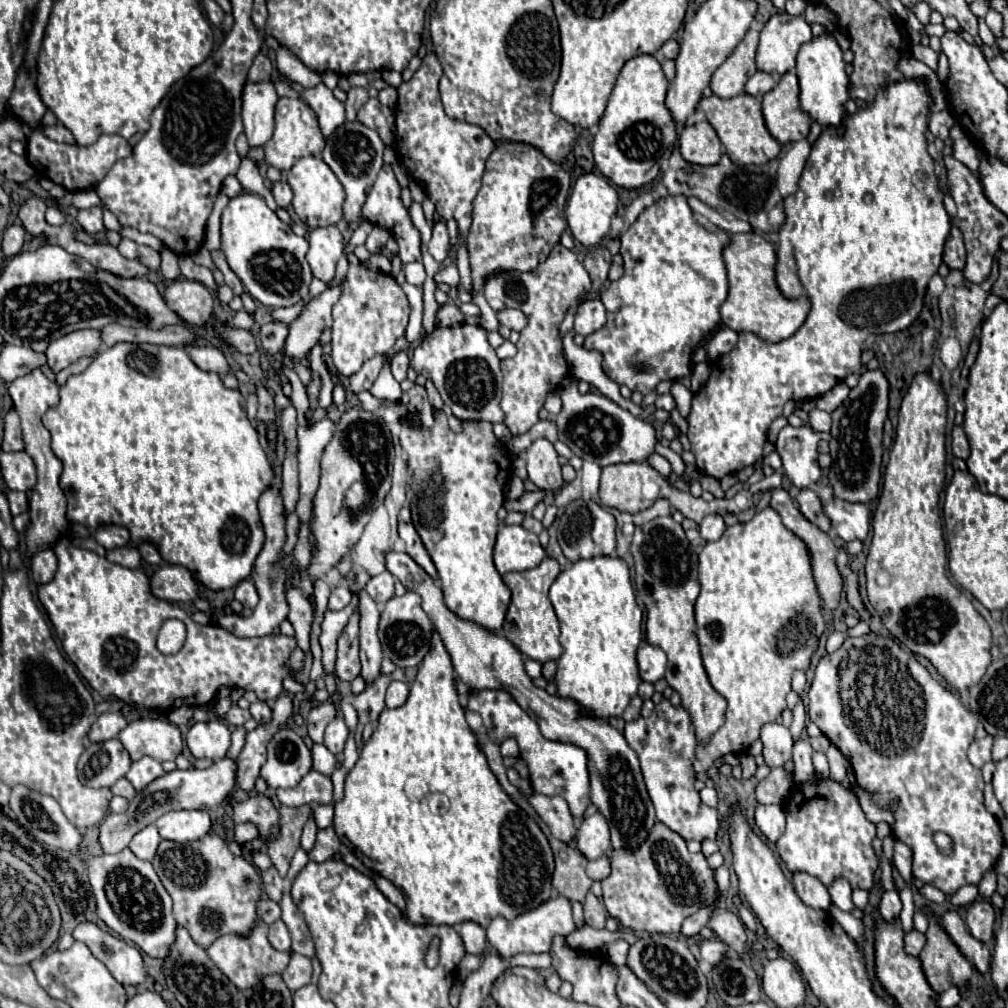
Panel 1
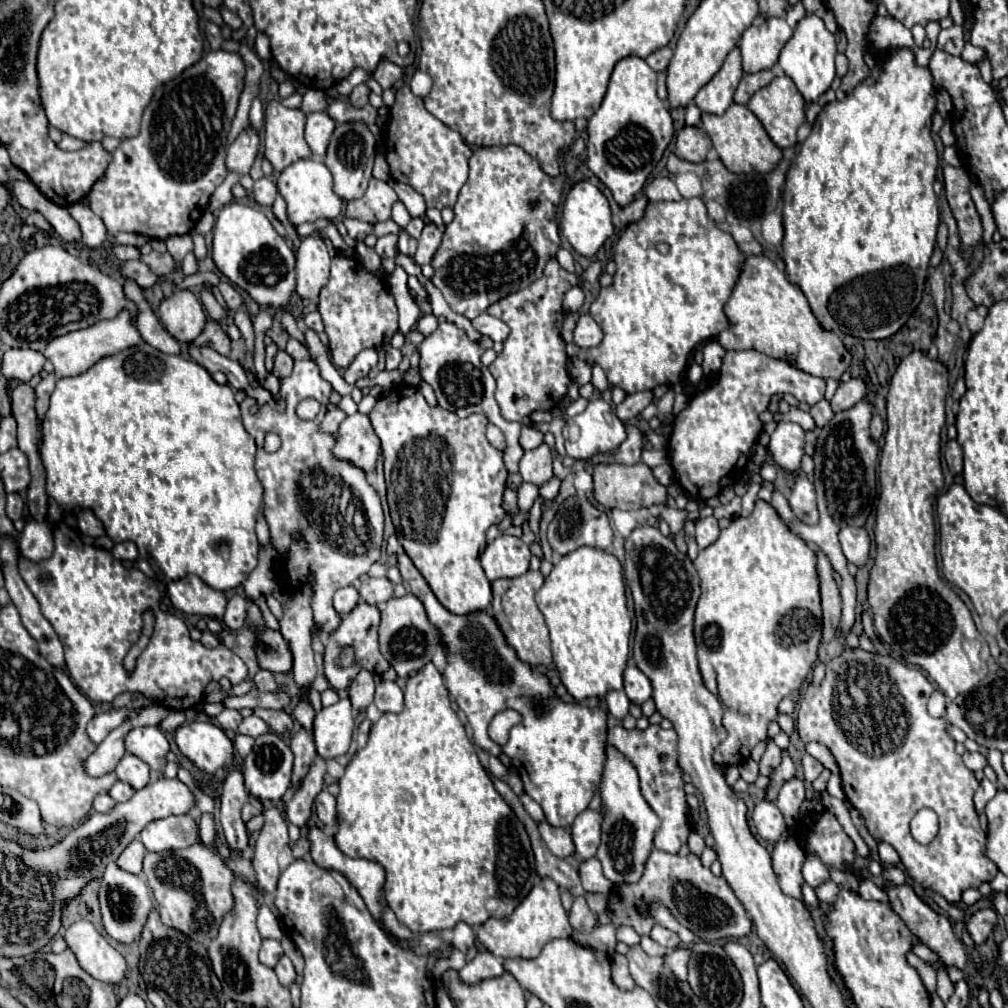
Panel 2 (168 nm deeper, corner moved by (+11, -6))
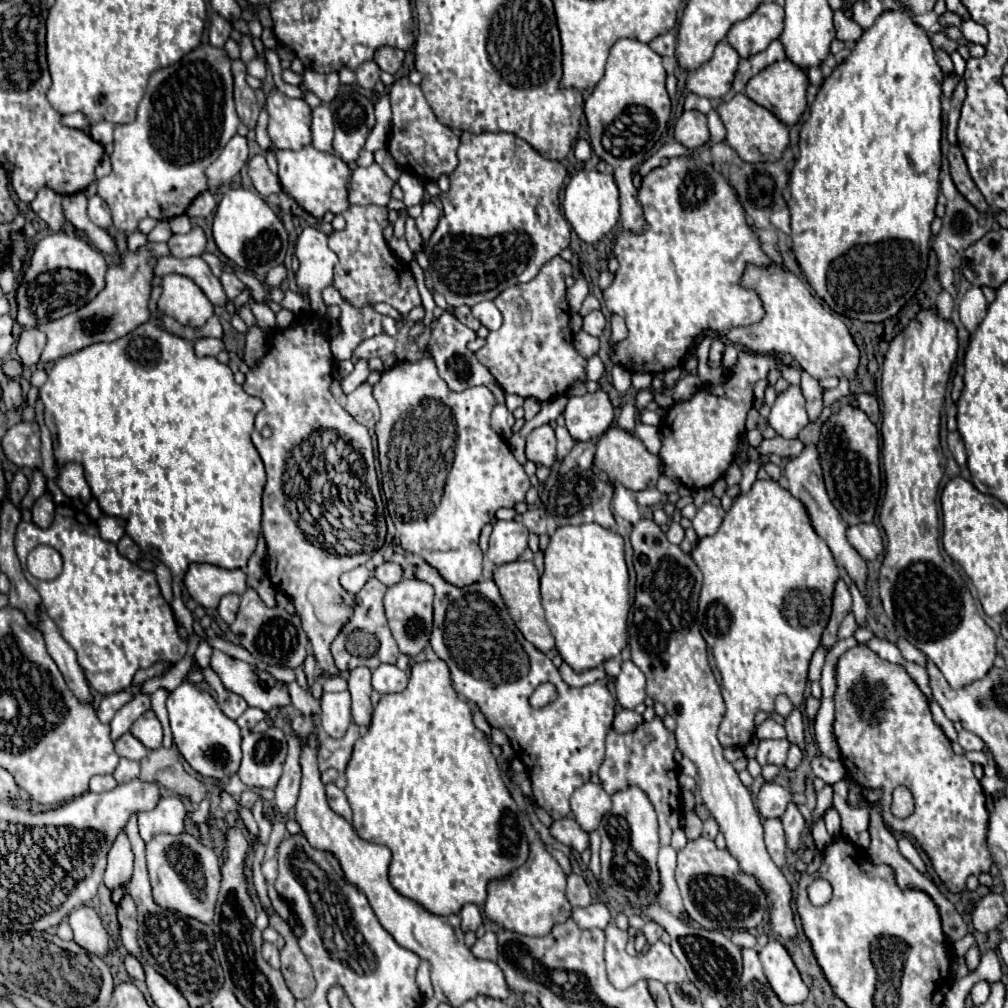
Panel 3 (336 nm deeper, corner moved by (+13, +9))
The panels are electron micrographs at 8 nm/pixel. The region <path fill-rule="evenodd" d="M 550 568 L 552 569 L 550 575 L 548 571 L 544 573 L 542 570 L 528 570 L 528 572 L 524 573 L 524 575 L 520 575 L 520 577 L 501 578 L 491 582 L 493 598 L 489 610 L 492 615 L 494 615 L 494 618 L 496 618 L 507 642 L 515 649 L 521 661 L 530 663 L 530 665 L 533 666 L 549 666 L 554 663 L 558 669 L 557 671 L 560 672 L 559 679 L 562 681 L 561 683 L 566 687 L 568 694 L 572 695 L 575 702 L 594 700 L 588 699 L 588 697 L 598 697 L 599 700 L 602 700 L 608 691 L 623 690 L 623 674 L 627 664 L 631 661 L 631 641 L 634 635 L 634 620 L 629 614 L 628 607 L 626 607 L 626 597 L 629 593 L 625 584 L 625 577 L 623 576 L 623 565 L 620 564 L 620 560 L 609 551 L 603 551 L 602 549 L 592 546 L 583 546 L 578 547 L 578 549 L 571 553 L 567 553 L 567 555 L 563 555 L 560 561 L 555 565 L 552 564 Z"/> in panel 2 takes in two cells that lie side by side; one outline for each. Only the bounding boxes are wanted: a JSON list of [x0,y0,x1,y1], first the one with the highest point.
[[535,546,634,702],[489,570,553,666]]

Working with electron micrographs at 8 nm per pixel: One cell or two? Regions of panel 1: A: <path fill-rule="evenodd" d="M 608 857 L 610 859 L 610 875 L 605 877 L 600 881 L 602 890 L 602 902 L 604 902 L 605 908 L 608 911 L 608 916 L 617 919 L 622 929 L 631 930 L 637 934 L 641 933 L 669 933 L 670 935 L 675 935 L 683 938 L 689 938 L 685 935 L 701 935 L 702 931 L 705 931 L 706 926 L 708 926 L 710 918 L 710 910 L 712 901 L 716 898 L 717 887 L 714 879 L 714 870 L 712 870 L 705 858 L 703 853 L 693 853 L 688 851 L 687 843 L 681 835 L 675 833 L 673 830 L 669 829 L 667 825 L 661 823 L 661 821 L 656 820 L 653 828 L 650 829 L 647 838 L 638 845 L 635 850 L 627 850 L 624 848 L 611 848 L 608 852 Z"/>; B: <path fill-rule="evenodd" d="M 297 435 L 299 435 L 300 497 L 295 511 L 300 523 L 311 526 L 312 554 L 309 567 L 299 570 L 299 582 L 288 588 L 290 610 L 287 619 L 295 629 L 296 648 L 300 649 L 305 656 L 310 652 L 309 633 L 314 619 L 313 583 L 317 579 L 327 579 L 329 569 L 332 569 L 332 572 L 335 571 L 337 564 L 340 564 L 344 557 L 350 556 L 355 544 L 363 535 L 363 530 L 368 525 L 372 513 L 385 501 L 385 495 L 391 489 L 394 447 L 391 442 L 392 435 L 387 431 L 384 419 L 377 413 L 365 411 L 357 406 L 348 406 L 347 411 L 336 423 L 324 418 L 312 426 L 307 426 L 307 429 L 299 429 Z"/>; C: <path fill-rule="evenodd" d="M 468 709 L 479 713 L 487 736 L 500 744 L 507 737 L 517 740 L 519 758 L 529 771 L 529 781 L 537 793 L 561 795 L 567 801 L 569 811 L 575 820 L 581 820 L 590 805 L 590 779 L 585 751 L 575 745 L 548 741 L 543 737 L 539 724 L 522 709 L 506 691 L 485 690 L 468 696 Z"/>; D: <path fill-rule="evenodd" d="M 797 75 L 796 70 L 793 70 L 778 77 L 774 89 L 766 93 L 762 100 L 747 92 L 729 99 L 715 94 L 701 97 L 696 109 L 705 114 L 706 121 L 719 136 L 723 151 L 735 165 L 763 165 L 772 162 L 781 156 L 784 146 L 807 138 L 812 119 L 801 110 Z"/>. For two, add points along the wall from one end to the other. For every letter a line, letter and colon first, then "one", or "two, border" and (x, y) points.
A: two, border (710, 906), (702, 905), (691, 914), (680, 926), (680, 934)
B: two, border (336, 423), (332, 435), (321, 450), (319, 475), (312, 497), (309, 524)
C: one
D: two, border (762, 100), (761, 114), (766, 129), (782, 147)

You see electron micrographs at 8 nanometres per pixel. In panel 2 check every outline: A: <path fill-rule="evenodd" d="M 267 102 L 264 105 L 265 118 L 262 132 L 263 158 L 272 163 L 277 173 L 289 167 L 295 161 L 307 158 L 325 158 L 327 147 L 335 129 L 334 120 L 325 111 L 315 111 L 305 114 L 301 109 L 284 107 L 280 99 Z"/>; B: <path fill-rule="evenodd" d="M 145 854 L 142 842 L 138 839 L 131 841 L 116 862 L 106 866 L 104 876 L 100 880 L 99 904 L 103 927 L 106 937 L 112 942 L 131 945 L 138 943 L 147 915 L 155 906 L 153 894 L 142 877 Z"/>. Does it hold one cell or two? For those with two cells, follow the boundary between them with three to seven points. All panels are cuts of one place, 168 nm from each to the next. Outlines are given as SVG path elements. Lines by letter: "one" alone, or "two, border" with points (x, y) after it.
A: two, border (306, 114), (304, 140), (314, 156)
B: two, border (115, 864), (127, 872), (141, 876)

